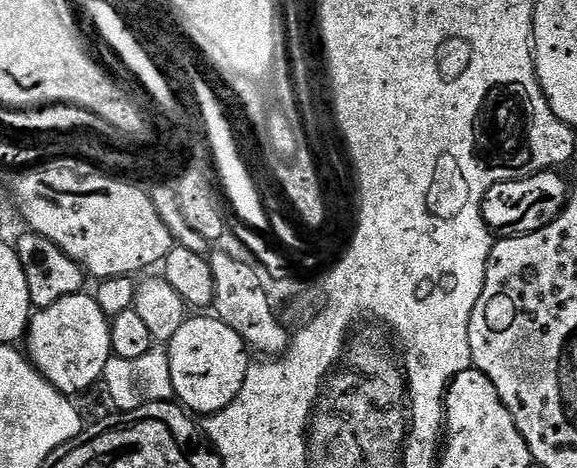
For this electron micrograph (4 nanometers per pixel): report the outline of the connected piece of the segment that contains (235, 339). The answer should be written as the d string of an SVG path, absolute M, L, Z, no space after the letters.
M206 316L187 317L168 344L174 398L187 411L198 416L215 414L228 408L228 404L236 400L240 388L244 388L246 373L252 364L251 351L236 331L228 328L228 324L221 322L217 316L202 317Z

